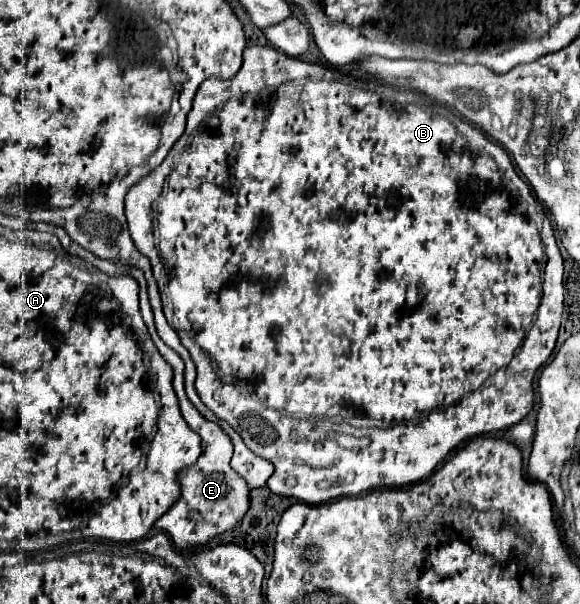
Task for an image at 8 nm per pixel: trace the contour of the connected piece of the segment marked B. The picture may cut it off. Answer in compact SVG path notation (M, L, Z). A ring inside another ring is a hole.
M250 46L250 48L244 50L244 64L242 64L240 72L238 72L232 80L208 78L208 80L204 80L204 82L200 84L198 94L194 96L194 106L192 106L192 110L188 112L186 132L182 134L182 138L174 144L174 148L170 150L170 154L166 156L166 160L158 166L158 170L154 170L148 178L144 178L144 184L138 182L138 184L132 186L130 192L126 194L126 218L128 218L130 234L132 234L132 240L134 240L136 248L138 248L144 256L148 256L150 262L152 262L152 272L154 272L154 278L156 278L156 284L158 284L158 290L160 290L160 298L162 298L162 304L164 304L164 312L168 314L168 318L170 318L170 322L172 322L170 312L172 312L172 304L174 304L174 314L176 314L178 320L180 320L180 328L182 328L182 330L188 330L188 334L192 334L192 338L188 338L186 332L182 332L178 326L174 326L176 332L178 332L178 336L180 336L180 340L182 340L182 344L188 348L188 352L190 352L192 358L194 358L194 364L196 364L196 370L198 370L198 376L196 376L196 390L198 390L200 400L202 400L218 418L226 420L226 422L242 436L244 444L246 444L254 454L258 454L258 456L270 460L270 462L276 466L276 472L274 472L272 478L268 480L268 488L270 488L272 492L282 494L282 496L292 496L292 498L304 500L306 504L312 504L312 506L322 504L322 502L328 502L328 500L334 500L334 498L338 498L338 496L358 496L358 494L364 494L364 492L374 490L374 488L400 488L400 486L406 486L406 484L414 484L414 482L418 482L418 480L422 480L422 478L428 478L428 476L436 470L436 466L438 466L456 446L460 446L462 442L466 442L466 440L470 440L470 438L476 438L476 436L482 436L482 434L494 434L494 432L498 432L498 430L510 428L512 424L520 422L520 420L532 410L532 406L534 406L534 376L536 376L536 372L546 364L546 360L550 358L550 354L552 354L552 350L554 350L554 346L556 346L556 338L558 338L558 330L560 330L560 320L562 320L564 312L564 260L562 256L560 256L560 250L557 246L554 232L552 232L552 224L550 224L551 219L543 205L533 196L531 189L524 184L524 180L520 180L520 176L514 172L506 150L501 148L498 143L488 138L482 130L478 130L476 126L463 119L454 108L448 108L448 106L444 106L444 104L438 104L436 100L428 98L437 106L436 108L441 108L441 106L445 108L446 111L442 111L442 113L438 114L438 112L434 110L434 106L430 106L430 102L426 102L426 98L420 98L420 92L417 92L419 94L410 94L408 88L398 88L398 86L392 86L392 84L390 84L390 86L391 87L388 87L379 82L372 83L370 81L367 82L362 79L356 79L349 74L340 73L337 70L317 63L286 56L286 54L282 54L282 52L278 52L276 48L270 48L270 46ZM208 114L212 114L210 120L206 122L206 126L204 126L202 130L196 132L196 126L198 126L204 118L208 118ZM468 178L470 178L470 194L462 192L462 182L464 182L466 188L468 188ZM219 370L220 374L224 376L224 380L242 380L241 382L233 383L239 383L247 394L242 394L234 384L222 382L218 373Z

